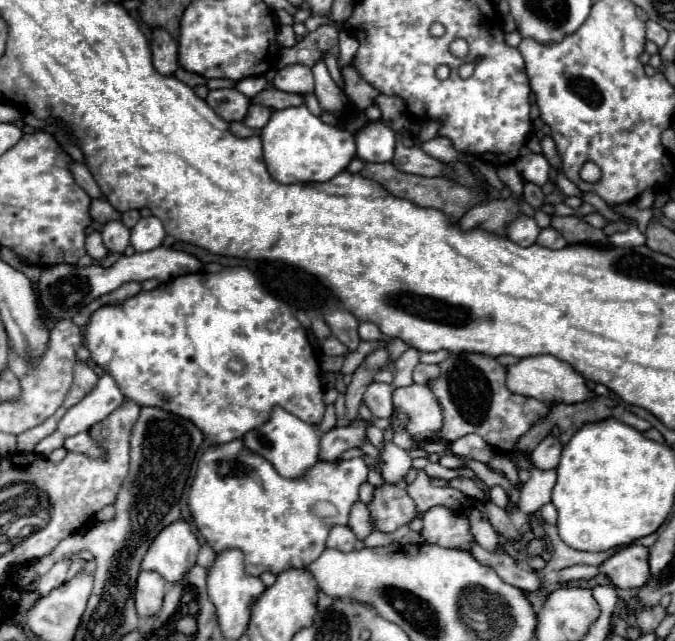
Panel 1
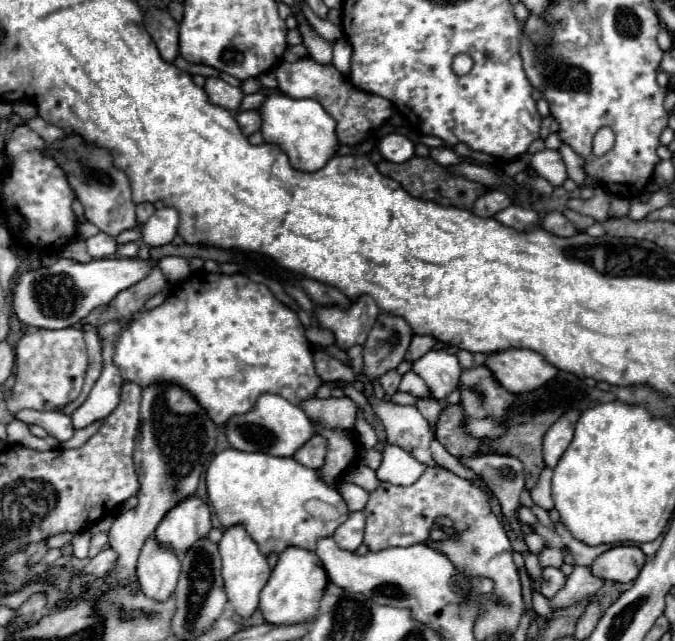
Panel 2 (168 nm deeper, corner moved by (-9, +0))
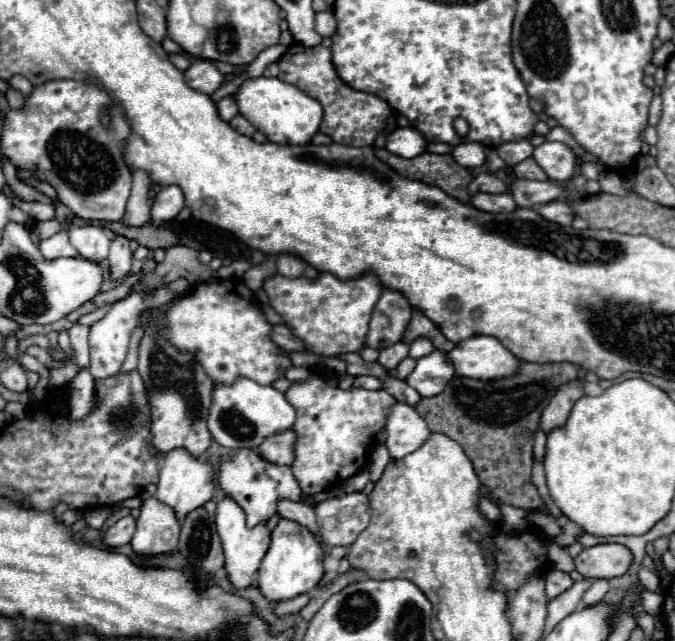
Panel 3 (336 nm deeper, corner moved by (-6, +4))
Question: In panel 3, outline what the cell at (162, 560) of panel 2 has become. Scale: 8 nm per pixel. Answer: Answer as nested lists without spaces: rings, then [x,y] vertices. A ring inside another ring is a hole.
[[[156,498],[142,500],[140,518],[136,520],[136,532],[132,538],[132,550],[144,558],[154,558],[166,552],[178,550],[180,522],[174,512],[160,504]]]

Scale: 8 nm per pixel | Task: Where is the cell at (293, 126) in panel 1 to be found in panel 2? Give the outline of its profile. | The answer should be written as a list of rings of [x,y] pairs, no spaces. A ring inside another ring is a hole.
[[[271,92],[265,96],[265,102],[259,108],[261,114],[261,132],[267,144],[279,144],[281,150],[289,156],[291,166],[303,172],[315,172],[325,166],[325,162],[335,156],[337,134],[335,120],[323,110],[317,100],[295,100],[281,92]]]

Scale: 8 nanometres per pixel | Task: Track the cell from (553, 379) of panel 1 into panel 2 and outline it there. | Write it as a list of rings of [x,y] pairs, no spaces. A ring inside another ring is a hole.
[[[507,348],[487,354],[483,366],[489,368],[493,378],[513,394],[535,390],[557,374],[557,368],[547,364],[537,352],[523,348]]]

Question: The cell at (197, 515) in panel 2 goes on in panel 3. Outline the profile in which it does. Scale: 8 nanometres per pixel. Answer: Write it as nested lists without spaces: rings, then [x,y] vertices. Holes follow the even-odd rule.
[[[176,448],[164,456],[156,498],[168,508],[172,508],[178,522],[184,522],[192,510],[212,500],[212,492],[214,492],[214,468],[210,464],[188,456],[188,452],[184,452],[182,448]]]

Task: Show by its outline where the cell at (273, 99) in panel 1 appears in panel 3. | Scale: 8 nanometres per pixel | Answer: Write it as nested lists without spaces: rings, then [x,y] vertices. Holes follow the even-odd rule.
[[[226,96],[226,98],[222,98],[220,102],[218,102],[218,114],[220,114],[220,118],[222,120],[232,120],[236,114],[238,114],[238,104],[236,104],[236,100],[232,98],[232,96]]]

